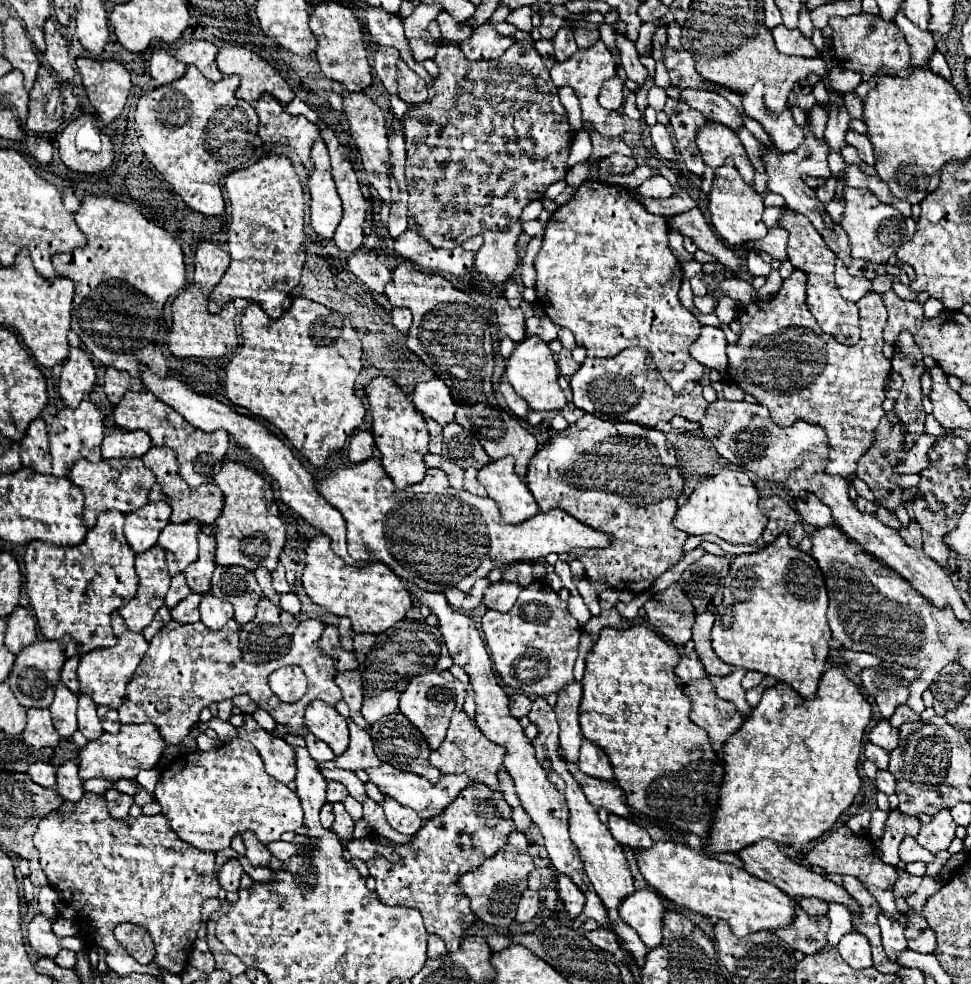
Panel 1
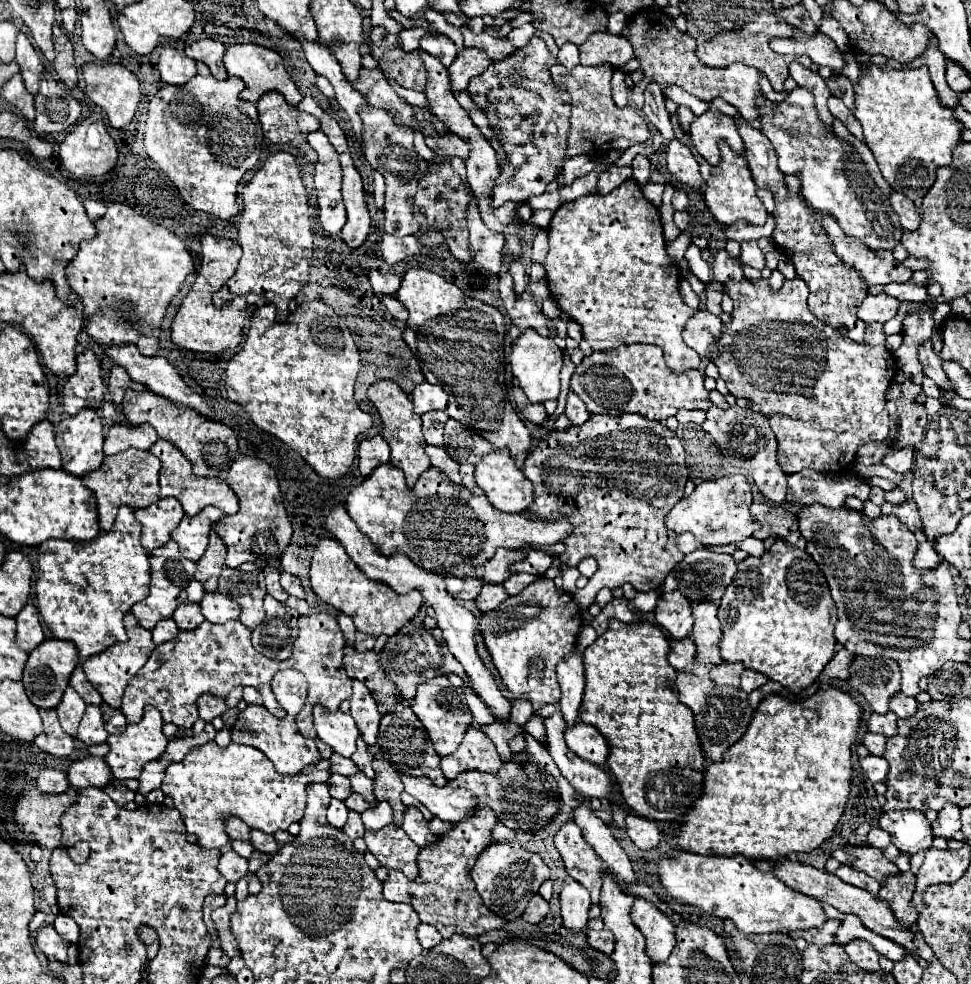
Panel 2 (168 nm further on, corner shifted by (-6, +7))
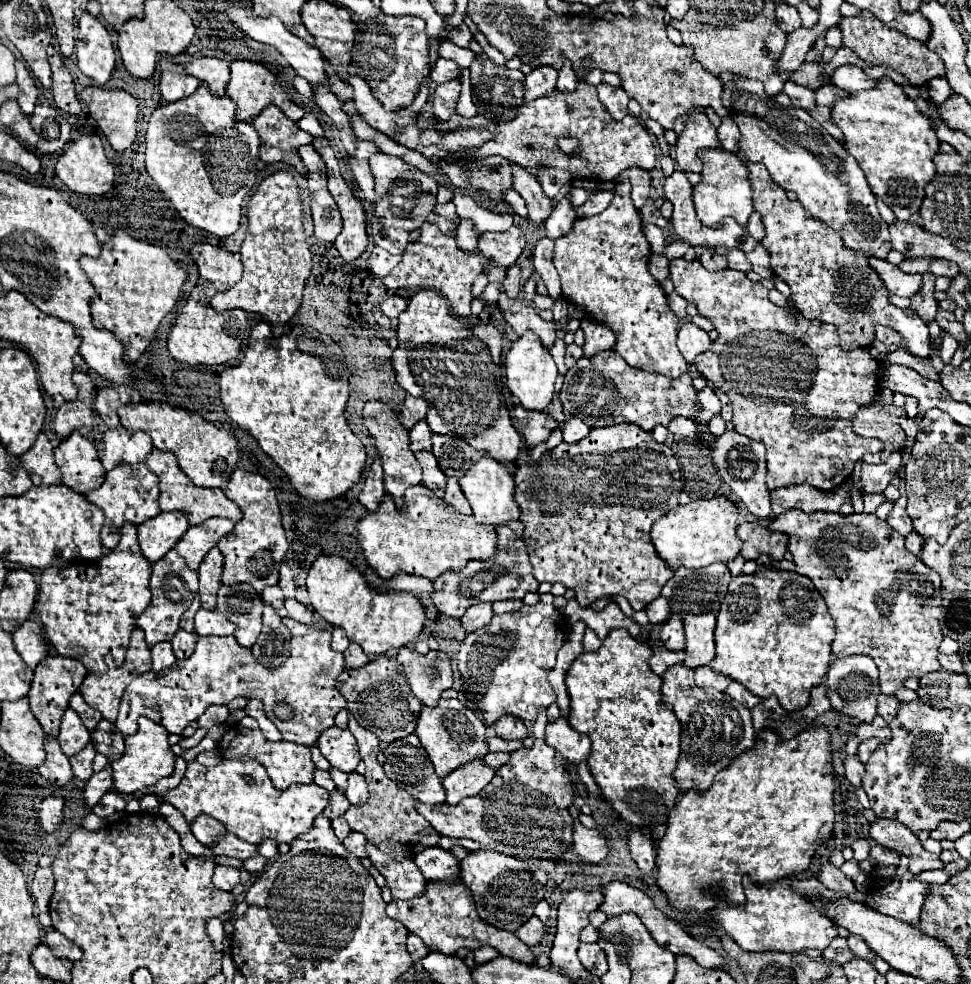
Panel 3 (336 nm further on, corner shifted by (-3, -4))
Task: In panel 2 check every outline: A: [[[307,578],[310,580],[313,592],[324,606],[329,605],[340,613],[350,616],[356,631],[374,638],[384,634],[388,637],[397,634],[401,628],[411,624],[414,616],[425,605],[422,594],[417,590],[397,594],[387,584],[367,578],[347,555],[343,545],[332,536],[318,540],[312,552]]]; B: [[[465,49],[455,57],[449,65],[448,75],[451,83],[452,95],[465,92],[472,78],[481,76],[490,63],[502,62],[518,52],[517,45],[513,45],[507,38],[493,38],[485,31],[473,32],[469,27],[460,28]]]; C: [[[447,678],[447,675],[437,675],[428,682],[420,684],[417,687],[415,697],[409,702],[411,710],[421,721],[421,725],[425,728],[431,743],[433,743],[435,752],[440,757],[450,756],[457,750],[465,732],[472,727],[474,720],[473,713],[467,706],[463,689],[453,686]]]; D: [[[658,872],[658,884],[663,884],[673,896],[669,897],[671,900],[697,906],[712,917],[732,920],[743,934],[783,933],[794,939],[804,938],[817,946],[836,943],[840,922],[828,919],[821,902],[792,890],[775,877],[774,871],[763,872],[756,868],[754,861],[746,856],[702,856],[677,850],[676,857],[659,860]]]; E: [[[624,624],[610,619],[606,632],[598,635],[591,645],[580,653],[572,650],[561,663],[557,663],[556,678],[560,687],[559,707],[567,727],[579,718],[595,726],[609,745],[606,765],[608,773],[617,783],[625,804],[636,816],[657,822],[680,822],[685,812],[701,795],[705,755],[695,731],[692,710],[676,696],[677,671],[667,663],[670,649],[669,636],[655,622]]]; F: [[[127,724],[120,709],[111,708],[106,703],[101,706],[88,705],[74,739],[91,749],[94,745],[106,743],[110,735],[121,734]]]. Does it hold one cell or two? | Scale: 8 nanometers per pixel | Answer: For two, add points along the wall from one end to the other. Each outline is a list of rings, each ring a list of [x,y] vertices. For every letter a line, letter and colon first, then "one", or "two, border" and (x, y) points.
A: one
B: two, border (465, 47), (476, 47), (484, 53), (490, 62)
C: one
D: two, border (827, 918), (817, 929), (794, 930), (789, 934)
E: two, border (582, 653), (582, 668), (585, 680), (578, 709), (579, 717)
F: two, border (100, 706), (104, 729), (109, 735)

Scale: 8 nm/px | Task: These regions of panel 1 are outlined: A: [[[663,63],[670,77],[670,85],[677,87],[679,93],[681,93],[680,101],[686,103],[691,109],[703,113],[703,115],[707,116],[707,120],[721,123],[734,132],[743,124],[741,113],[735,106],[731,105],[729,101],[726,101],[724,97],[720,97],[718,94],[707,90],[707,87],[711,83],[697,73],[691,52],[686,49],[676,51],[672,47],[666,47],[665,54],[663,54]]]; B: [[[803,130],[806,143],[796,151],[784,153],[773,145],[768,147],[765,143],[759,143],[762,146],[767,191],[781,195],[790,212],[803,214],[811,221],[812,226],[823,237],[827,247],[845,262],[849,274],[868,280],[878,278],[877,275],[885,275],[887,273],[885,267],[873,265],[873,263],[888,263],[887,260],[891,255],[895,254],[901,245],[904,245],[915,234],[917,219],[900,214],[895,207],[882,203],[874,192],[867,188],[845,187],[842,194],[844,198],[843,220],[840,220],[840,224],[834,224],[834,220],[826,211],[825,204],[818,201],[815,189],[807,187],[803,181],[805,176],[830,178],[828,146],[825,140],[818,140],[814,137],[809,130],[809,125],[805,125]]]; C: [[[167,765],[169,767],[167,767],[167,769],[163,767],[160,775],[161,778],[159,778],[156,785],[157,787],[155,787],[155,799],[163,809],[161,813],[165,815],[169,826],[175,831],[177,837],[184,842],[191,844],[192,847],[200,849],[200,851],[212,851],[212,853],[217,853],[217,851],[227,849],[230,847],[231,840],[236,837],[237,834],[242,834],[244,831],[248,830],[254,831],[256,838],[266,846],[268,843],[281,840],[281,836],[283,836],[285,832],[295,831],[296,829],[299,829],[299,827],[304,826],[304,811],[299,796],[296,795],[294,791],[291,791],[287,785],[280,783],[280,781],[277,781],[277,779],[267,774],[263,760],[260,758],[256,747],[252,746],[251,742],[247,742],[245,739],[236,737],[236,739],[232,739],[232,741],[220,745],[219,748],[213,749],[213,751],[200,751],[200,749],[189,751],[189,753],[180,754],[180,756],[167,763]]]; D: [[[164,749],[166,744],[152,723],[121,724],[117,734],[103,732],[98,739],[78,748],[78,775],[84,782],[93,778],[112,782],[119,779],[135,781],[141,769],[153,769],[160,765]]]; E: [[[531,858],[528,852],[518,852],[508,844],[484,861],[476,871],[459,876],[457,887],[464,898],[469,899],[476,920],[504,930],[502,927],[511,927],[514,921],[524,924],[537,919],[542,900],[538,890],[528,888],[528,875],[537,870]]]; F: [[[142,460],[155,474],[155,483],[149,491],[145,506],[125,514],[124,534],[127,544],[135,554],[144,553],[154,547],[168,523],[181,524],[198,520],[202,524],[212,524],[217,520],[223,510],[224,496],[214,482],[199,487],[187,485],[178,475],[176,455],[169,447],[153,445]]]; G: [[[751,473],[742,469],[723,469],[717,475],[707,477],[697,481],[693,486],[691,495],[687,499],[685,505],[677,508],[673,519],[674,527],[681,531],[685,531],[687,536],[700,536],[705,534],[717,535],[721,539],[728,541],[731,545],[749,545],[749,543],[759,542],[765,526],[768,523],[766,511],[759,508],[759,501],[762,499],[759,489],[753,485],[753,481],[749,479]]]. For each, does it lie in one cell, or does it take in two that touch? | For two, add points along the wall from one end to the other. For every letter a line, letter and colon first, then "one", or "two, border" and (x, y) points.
A: two, border (706, 89), (686, 87), (679, 90)
B: two, border (840, 224), (846, 232), (850, 253), (856, 259), (866, 259), (872, 263)
C: one
D: one
E: two, border (528, 888), (520, 895), (516, 905), (515, 920)
F: two, border (148, 502), (164, 500), (171, 510), (170, 522)
G: one

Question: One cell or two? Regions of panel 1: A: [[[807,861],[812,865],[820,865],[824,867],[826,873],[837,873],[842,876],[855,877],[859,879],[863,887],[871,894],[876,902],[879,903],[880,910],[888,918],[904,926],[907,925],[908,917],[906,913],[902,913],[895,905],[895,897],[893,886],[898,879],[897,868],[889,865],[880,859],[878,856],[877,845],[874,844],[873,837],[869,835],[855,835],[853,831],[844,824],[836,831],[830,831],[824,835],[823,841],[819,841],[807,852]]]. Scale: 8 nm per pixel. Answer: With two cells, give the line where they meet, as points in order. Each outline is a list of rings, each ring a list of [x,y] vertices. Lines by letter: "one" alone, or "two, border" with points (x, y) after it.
A: one

